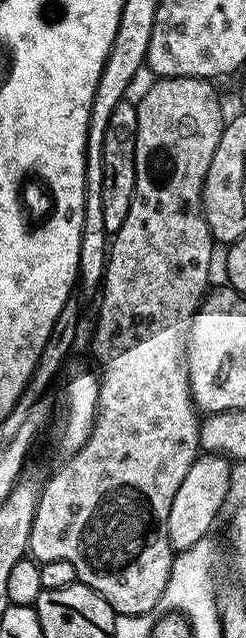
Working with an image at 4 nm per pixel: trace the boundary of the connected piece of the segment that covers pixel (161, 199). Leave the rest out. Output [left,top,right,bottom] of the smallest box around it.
[28,76,225,616]

